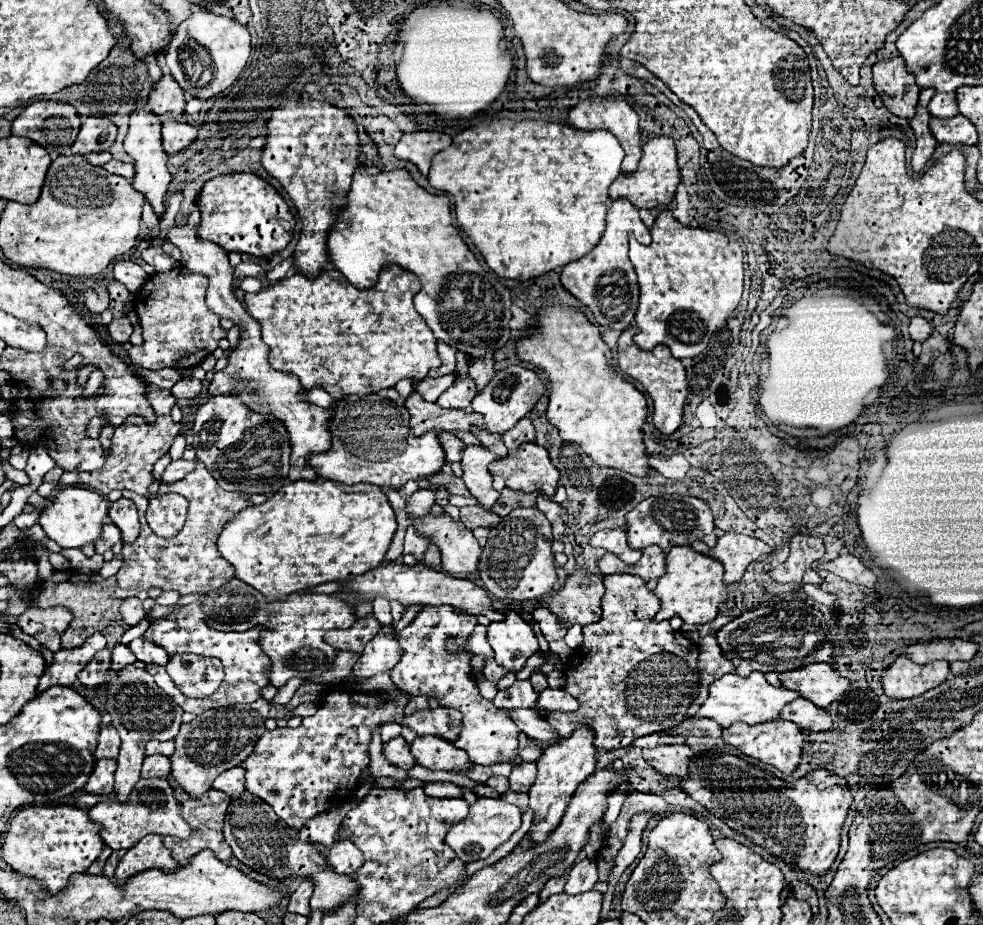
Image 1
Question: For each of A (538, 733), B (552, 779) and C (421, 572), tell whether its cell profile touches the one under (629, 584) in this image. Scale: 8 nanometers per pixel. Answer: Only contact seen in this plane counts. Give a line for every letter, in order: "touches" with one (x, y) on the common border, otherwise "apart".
A: touches (552, 727)
B: touches (589, 727)
C: apart

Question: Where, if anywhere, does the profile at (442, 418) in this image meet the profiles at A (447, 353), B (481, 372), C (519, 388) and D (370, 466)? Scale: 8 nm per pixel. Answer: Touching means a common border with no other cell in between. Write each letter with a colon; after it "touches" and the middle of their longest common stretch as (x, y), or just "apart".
A: apart
B: apart
C: touches (479, 413)
D: touches (409, 424)

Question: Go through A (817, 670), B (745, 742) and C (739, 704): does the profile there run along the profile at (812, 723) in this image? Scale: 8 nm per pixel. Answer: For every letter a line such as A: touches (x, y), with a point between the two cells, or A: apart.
A: touches (813, 702)
B: touches (793, 722)
C: touches (787, 704)

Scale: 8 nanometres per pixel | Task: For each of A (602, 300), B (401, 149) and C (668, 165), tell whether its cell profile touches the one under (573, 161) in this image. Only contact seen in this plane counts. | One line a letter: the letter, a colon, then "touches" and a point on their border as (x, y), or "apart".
A: touches (594, 247)
B: touches (436, 153)
C: touches (611, 184)

